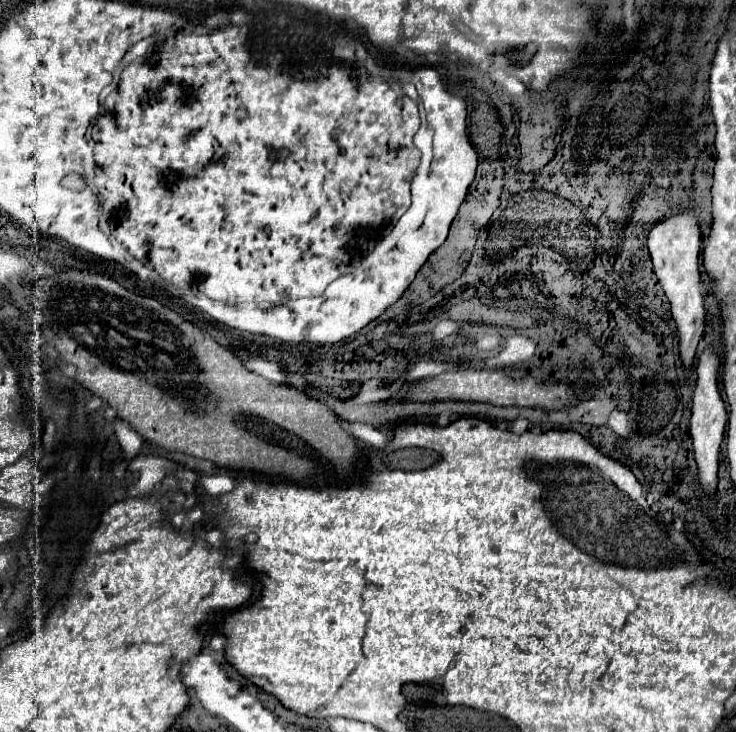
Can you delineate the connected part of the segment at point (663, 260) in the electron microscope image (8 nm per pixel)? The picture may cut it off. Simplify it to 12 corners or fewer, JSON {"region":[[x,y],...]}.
{"region":[[684,211],[648,235],[670,301],[684,367],[704,333],[698,215]]}

